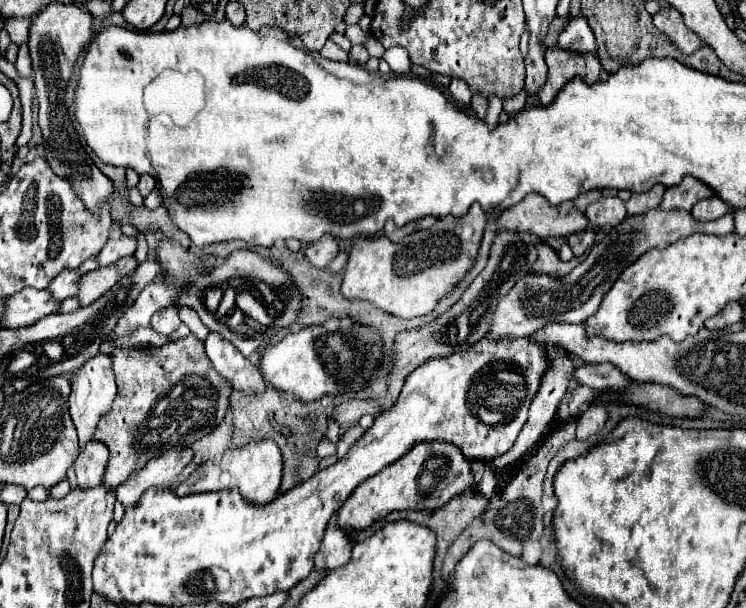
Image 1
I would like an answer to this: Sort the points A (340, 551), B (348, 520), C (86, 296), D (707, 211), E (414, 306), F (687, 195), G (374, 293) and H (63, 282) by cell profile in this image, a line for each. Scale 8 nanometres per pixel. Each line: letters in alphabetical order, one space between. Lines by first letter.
A
B
C
D
E G
F
H

